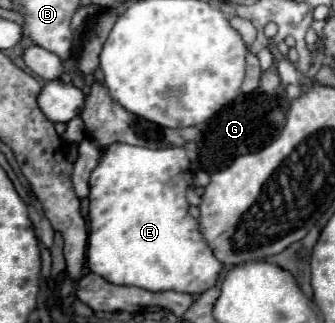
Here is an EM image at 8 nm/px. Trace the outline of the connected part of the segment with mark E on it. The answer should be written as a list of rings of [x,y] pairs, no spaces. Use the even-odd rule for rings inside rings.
[[[113,144],[109,146],[103,156],[99,166],[93,170],[91,174],[91,192],[89,192],[89,250],[87,250],[87,264],[91,268],[91,272],[103,276],[105,280],[109,280],[111,284],[127,284],[127,286],[139,286],[151,292],[161,292],[161,290],[177,290],[177,292],[191,292],[191,294],[203,294],[207,288],[215,286],[223,264],[213,256],[211,248],[207,246],[207,242],[203,240],[199,226],[195,222],[195,218],[189,216],[189,202],[185,200],[185,192],[191,188],[193,182],[193,170],[191,170],[191,162],[185,154],[183,148],[141,148],[141,146],[131,146],[131,144]]]

